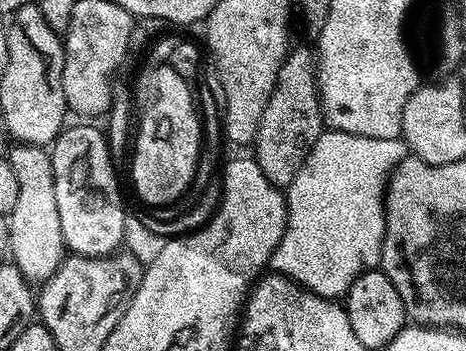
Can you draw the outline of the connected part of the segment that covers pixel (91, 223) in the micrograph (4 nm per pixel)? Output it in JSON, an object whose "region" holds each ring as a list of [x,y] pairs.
{"region":[[[81,121],[78,127],[66,126],[53,140],[49,156],[53,170],[53,192],[55,209],[59,209],[59,225],[63,229],[66,248],[74,255],[99,257],[112,255],[122,250],[121,242],[125,239],[125,203],[121,200],[121,187],[117,184],[118,172],[109,155],[107,135],[97,127],[88,127],[88,122]]]}

